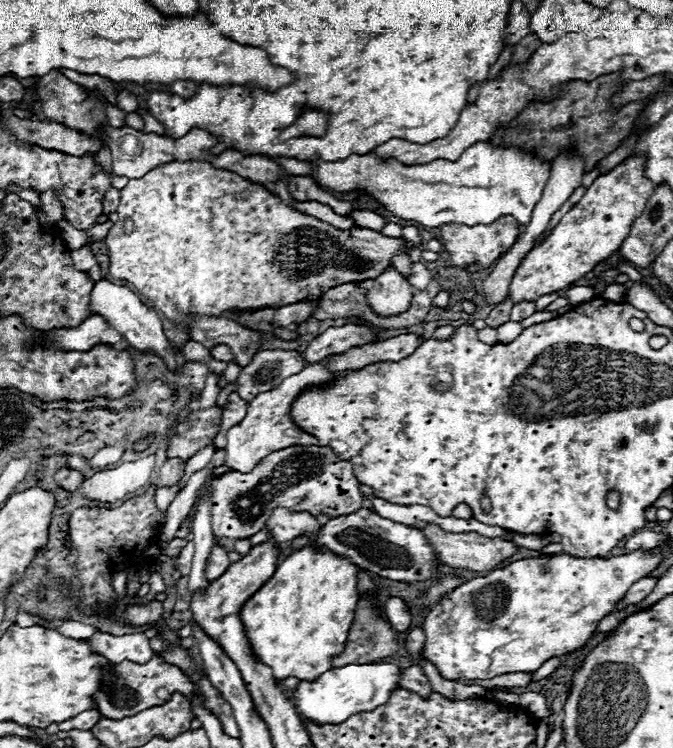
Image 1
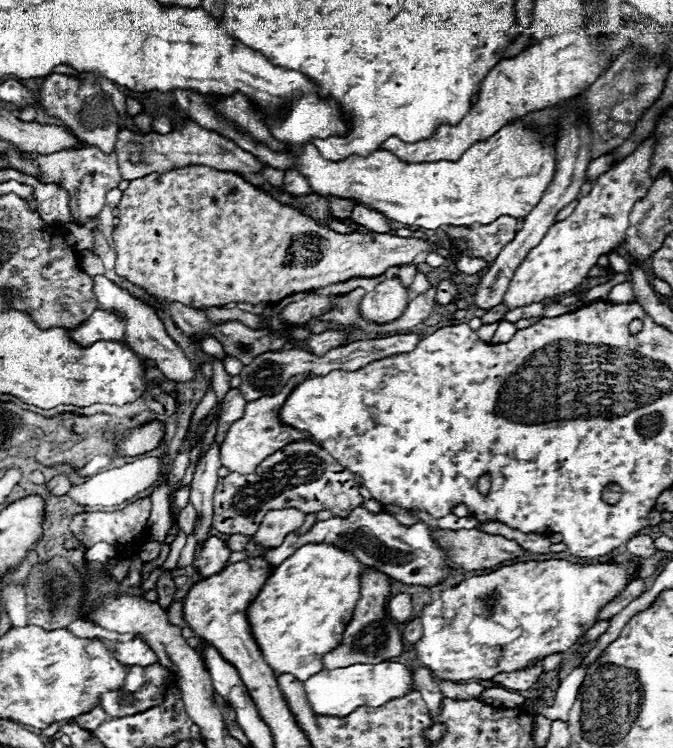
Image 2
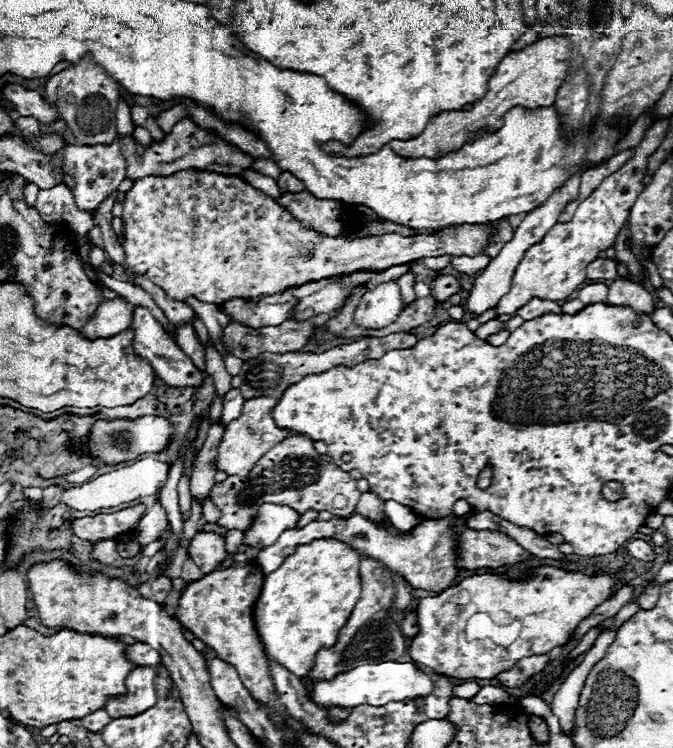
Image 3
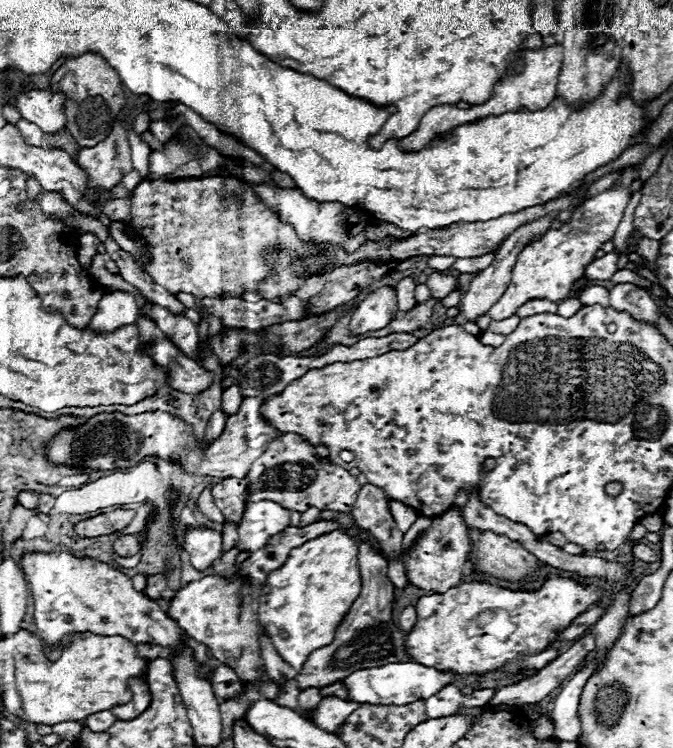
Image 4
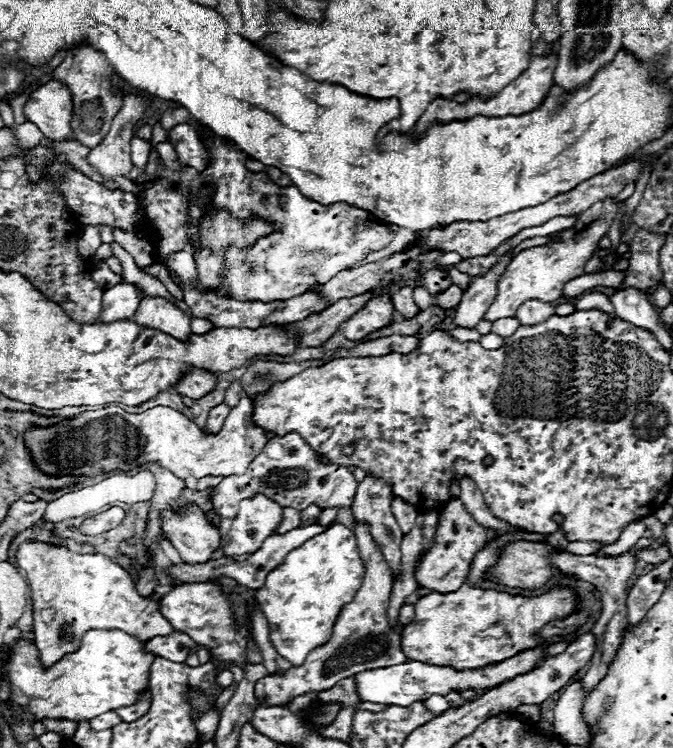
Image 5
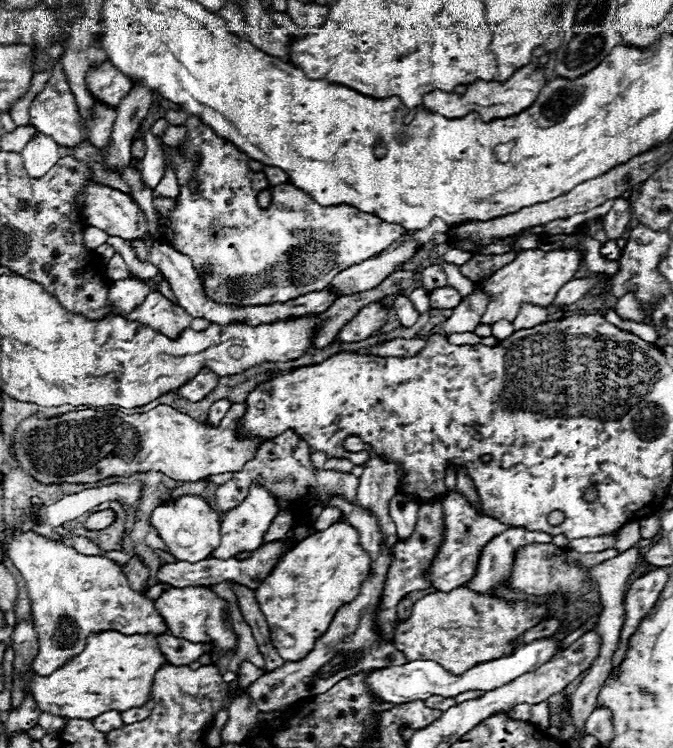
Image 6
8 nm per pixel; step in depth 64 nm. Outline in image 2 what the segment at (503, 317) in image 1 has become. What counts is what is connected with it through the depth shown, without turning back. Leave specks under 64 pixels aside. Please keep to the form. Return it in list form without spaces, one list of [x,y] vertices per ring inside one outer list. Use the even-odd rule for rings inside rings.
[[[498,304],[498,306],[494,306],[494,308],[490,308],[484,316],[482,316],[482,322],[484,324],[492,324],[492,322],[500,322],[502,318],[504,318],[504,314],[508,312],[508,306],[504,306],[504,304]]]

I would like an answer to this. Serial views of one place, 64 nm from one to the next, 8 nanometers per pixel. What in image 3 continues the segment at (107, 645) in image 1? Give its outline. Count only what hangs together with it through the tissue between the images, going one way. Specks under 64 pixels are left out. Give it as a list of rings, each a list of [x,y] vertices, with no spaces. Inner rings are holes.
[[[144,642],[128,644],[126,646],[126,658],[136,666],[156,666],[160,662],[160,654]]]

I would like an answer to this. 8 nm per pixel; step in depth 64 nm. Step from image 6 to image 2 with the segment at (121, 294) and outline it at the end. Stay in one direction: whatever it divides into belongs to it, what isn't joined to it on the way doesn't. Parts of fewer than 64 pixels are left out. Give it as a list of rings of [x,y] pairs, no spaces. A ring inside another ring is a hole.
[[[96,310],[80,326],[68,330],[68,336],[80,346],[90,346],[98,340],[122,340],[124,338],[124,322],[112,312]]]

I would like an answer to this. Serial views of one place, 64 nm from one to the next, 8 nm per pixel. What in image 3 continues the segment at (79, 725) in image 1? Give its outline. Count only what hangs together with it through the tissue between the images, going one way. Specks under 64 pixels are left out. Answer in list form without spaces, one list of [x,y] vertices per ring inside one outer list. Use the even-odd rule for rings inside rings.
[[[96,710],[96,714],[88,714],[88,718],[82,718],[82,726],[90,732],[98,732],[102,730],[112,718],[106,714],[106,710]]]

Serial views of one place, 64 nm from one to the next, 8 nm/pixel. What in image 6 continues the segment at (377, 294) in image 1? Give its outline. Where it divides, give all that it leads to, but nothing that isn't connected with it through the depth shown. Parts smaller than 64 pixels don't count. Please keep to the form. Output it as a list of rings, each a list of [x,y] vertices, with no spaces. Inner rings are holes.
[[[372,302],[368,306],[364,306],[340,332],[338,332],[338,340],[342,342],[360,342],[366,340],[368,336],[376,334],[388,318],[388,308],[384,304]]]

